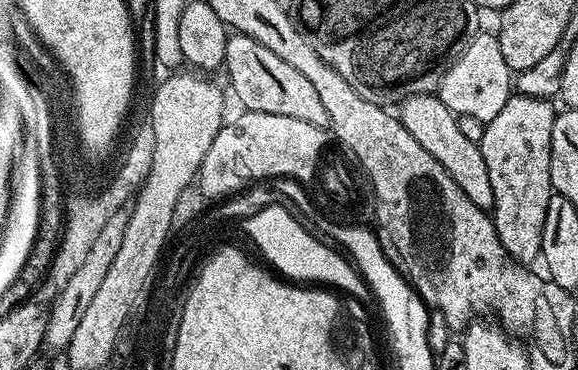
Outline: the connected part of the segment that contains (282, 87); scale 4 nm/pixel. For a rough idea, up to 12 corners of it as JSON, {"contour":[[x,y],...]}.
{"contour":[[248,34],[226,70],[244,111],[328,125],[317,88]]}

